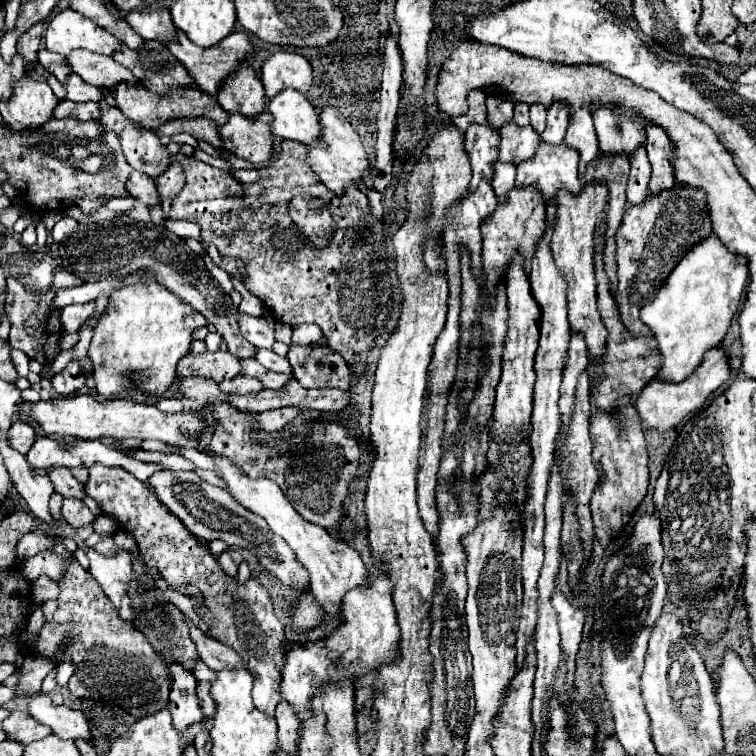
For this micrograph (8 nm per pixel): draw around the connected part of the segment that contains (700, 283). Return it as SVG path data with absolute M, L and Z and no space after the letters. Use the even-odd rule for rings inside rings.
M716 235L710 241L702 241L698 249L692 249L690 257L670 273L654 301L640 309L640 319L658 339L658 351L664 361L656 375L660 381L684 381L702 363L704 353L720 345L740 307L746 283L746 259L730 255Z

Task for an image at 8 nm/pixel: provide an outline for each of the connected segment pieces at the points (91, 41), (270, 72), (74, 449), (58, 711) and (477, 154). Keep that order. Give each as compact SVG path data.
M64 9L48 19L44 45L48 51L60 55L68 55L72 49L88 49L94 53L112 55L120 49L114 35L94 25L90 17L72 9Z
M276 51L262 65L262 83L266 97L278 93L278 89L292 87L300 93L306 93L312 85L312 67L310 61L298 53Z
M36 437L32 449L28 451L26 455L28 463L36 469L46 469L50 465L62 465L62 467L92 467L92 465L108 465L108 467L124 467L124 469L130 469L130 473L134 473L140 481L146 481L150 477L150 473L162 469L160 465L152 465L152 463L142 463L142 461L136 461L132 457L126 457L124 453L116 451L116 449L108 449L104 443L100 441L82 441L82 439L76 439L72 443L64 443L64 441L56 441L52 437Z
M36 693L28 697L26 701L26 713L40 721L42 725L50 727L54 735L60 739L90 739L90 729L88 721L80 711L74 711L66 705L56 707L50 699L50 695Z
M472 123L466 129L466 151L470 153L470 163L472 163L472 181L470 187L476 189L478 181L482 177L492 179L492 161L498 157L498 129L494 129L490 123L478 125Z

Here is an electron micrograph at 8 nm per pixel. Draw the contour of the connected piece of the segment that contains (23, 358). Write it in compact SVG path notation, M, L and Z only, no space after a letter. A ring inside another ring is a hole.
M11 348L11 356L14 368L19 374L19 377L27 377L29 373L30 358L22 351L17 350L15 348Z

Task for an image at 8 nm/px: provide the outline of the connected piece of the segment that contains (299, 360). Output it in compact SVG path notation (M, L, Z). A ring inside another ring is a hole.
M292 343L286 357L292 365L292 375L306 389L310 387L348 389L352 385L352 375L348 371L346 361L338 351L330 349L328 345L304 347Z

